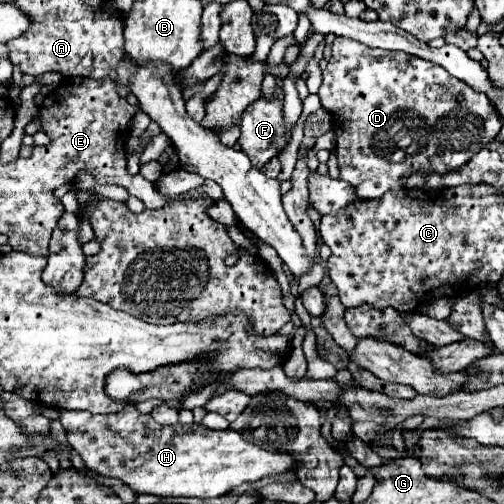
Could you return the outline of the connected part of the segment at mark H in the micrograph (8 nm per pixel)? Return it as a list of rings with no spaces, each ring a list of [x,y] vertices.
[[[127,403],[123,411],[111,413],[111,415],[93,415],[89,411],[59,409],[59,421],[61,421],[63,429],[67,431],[69,445],[73,445],[73,449],[77,449],[77,453],[85,461],[87,469],[101,473],[101,475],[117,477],[125,485],[129,485],[135,493],[179,495],[179,497],[199,497],[199,499],[219,497],[243,483],[255,483],[263,477],[293,471],[297,465],[297,459],[293,453],[267,451],[255,443],[245,441],[241,437],[241,433],[235,433],[233,429],[213,431],[213,429],[207,429],[197,423],[159,425],[153,421],[151,415],[139,413],[133,403]]]

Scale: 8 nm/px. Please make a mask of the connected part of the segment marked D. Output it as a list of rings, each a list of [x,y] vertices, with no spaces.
[[[335,37],[331,43],[331,59],[323,69],[319,97],[321,105],[333,113],[339,177],[349,181],[361,199],[377,199],[387,191],[403,189],[401,179],[411,173],[453,173],[495,139],[501,129],[499,115],[487,95],[457,81],[439,65],[401,51],[371,49],[347,37]]]

